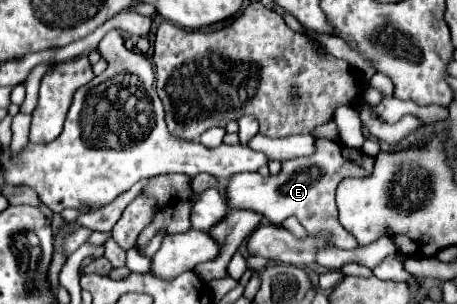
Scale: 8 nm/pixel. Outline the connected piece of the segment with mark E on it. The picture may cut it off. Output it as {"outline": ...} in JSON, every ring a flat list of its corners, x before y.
{"outline":[[316,139,316,151,310,157,296,157,282,161,282,169,278,175,262,177,260,173,242,173,234,175,228,183,228,205,230,207,246,207,258,211,270,223,280,225,286,217,294,215,308,233,326,229,330,231,330,241,338,249,356,249,358,241,338,223,338,209,334,201,334,193,342,177,350,175,370,175,374,157,366,155,360,149,350,149,342,143]]}

